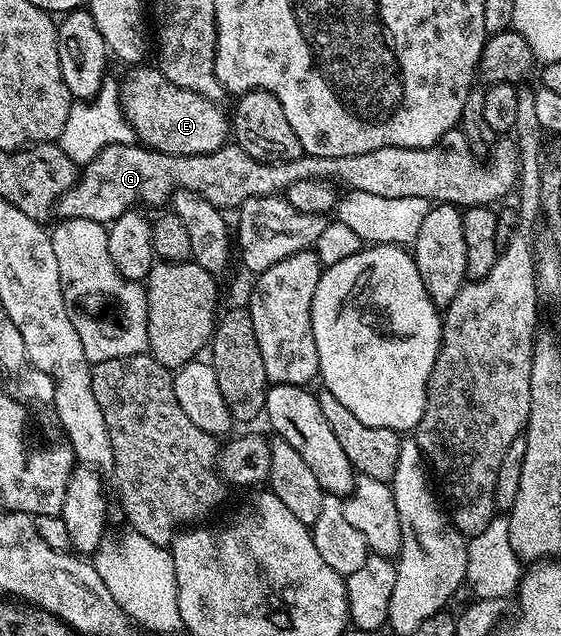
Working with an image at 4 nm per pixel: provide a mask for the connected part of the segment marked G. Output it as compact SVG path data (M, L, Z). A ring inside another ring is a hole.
M460 127L446 131L439 143L430 147L378 147L378 151L366 151L362 155L305 155L293 161L255 161L235 143L206 155L166 155L139 143L111 145L79 170L76 184L61 195L54 213L60 219L77 217L107 226L133 207L160 205L163 201L165 204L177 189L194 191L214 203L216 209L229 211L246 203L246 199L283 194L294 183L311 177L344 184L345 190L357 189L370 195L424 197L429 203L457 207L491 206L496 203L492 201L502 200L517 188L518 164L517 149L511 140L497 140L492 147L488 162L479 161L469 134Z

